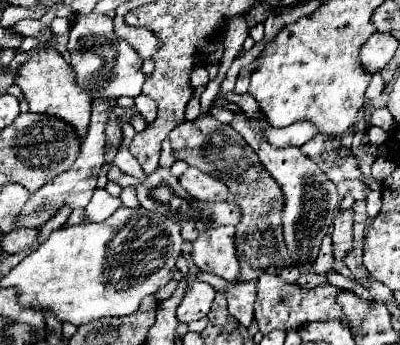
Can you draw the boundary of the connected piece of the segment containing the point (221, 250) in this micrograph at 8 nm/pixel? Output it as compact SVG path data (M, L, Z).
M234 226L206 228L192 242L192 260L202 272L216 274L228 282L238 278L240 266L234 250Z

